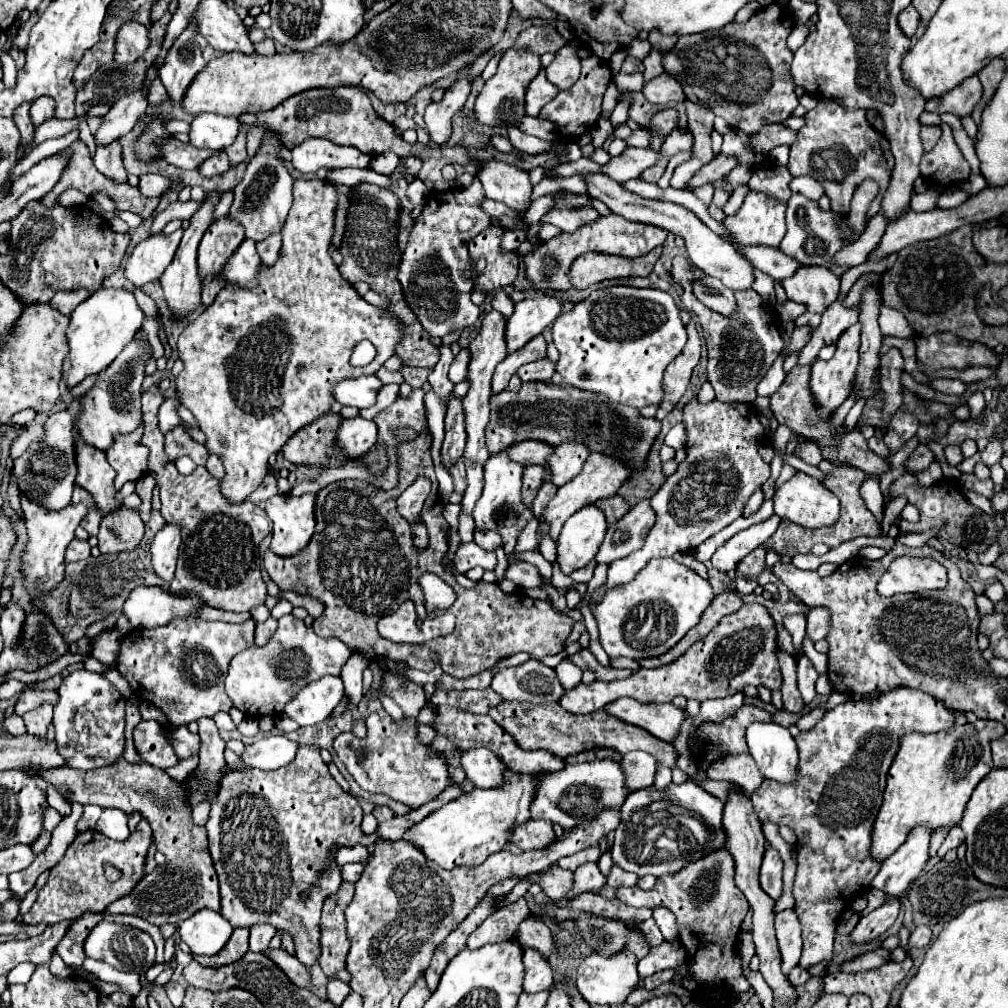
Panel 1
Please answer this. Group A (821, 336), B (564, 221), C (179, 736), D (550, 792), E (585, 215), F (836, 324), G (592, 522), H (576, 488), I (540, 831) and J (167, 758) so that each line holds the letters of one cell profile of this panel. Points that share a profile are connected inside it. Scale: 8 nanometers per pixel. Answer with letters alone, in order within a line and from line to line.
A F
B E
C
D
G
H
I
J

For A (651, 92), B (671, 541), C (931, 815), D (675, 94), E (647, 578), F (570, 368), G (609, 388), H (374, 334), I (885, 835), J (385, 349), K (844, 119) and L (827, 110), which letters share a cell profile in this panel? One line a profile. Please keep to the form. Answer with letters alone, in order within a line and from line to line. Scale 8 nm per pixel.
A D
B
C I
E
F G
H J
K L

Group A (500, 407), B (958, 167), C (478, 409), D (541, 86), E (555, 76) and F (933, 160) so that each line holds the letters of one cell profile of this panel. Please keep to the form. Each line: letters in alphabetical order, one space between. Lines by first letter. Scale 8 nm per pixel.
A
B F
C
D
E

